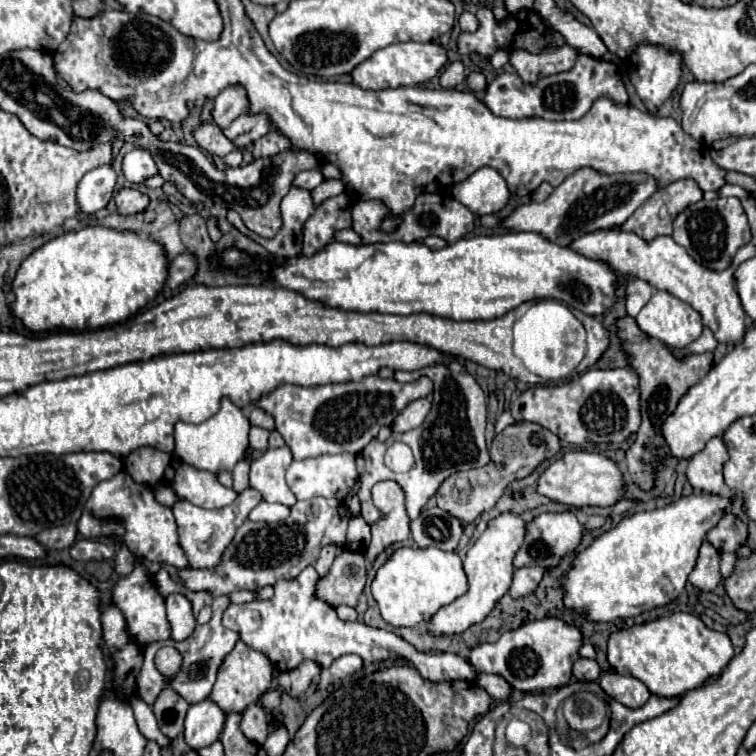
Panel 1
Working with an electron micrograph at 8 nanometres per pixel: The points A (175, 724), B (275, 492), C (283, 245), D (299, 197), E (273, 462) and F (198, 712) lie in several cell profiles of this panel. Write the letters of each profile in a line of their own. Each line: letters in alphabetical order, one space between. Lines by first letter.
A
B E
C D
F

